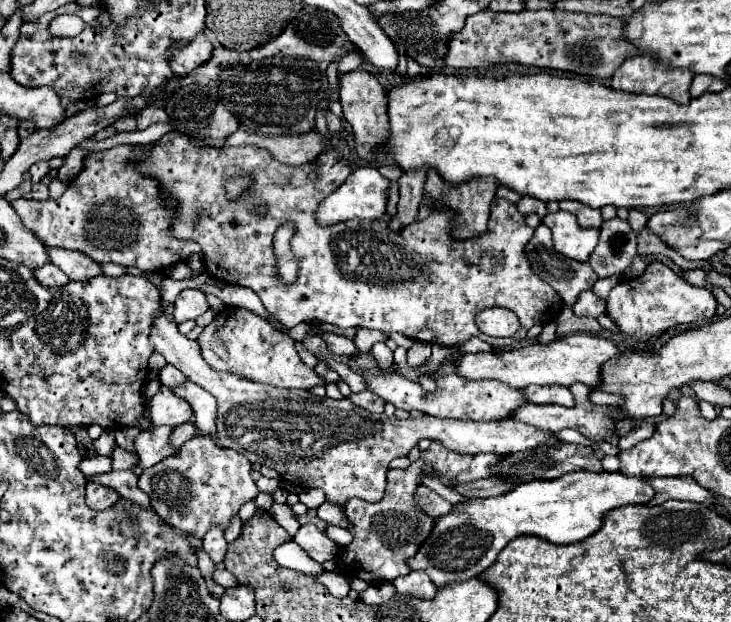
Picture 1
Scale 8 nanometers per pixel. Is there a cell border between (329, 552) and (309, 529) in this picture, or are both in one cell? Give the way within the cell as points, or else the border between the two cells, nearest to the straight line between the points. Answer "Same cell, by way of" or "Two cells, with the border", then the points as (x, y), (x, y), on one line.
Same cell, by way of (317, 543)

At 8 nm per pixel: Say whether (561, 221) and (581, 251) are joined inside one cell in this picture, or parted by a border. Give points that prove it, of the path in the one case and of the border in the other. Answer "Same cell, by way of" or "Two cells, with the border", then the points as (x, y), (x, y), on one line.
Same cell, by way of (585, 247)

